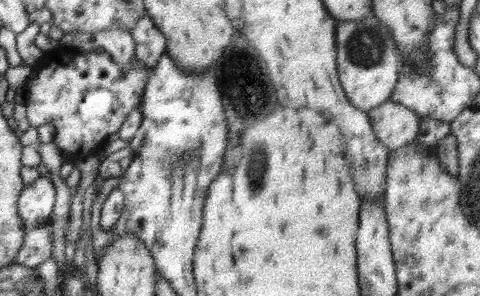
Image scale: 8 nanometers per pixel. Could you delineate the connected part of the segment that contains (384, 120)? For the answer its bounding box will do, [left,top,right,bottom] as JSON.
[367,99,422,152]

